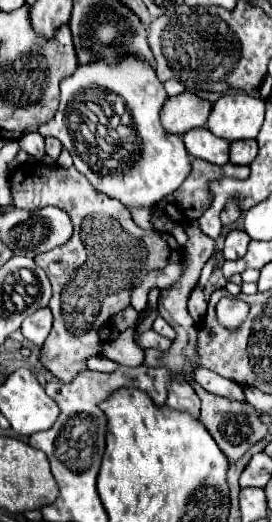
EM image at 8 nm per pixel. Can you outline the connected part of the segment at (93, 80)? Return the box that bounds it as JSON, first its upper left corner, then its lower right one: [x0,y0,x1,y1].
[61,56,191,210]

